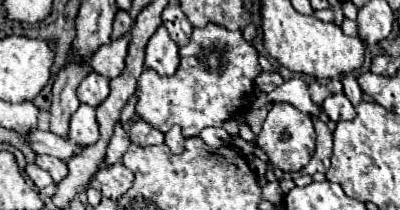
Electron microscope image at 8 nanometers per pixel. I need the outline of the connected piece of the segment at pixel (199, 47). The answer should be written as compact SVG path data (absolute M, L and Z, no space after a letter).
M213 23L193 29L191 41L179 49L179 57L181 65L171 77L143 69L137 81L139 101L135 105L139 119L161 133L179 125L183 137L195 137L205 127L221 127L227 119L233 119L237 111L245 111L243 105L253 93L261 65L257 61L257 49L243 39L241 31L229 31Z

